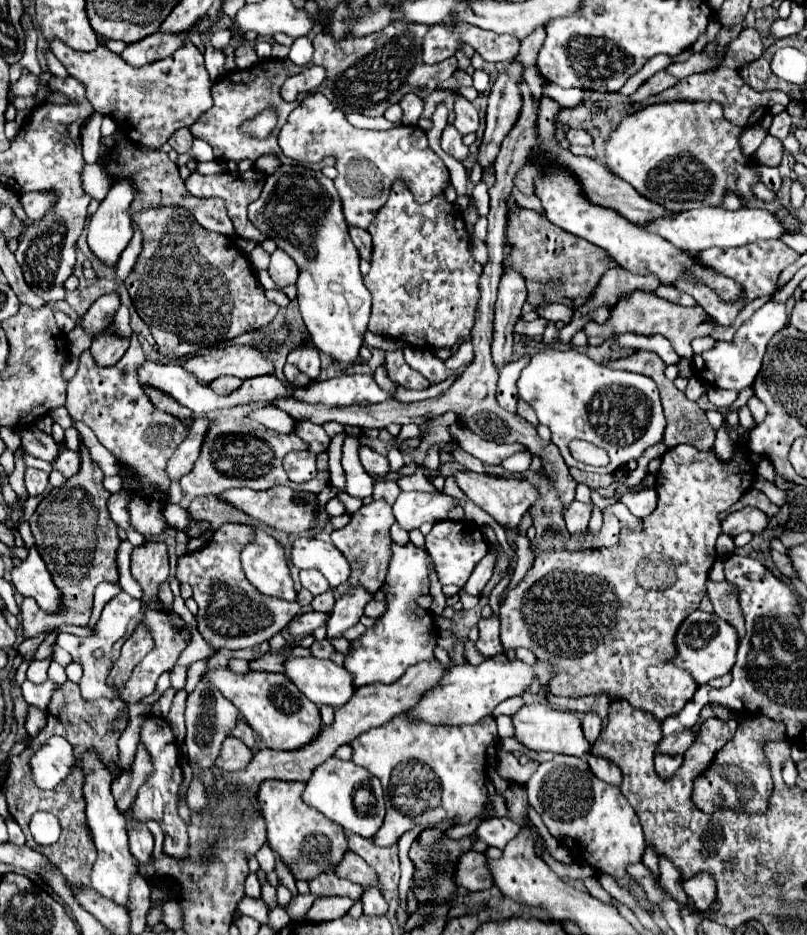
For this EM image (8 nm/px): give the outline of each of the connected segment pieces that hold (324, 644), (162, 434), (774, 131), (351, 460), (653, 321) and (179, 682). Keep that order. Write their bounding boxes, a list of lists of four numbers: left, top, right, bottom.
[[310,640,334,658],[66,334,188,538],[770,112,790,140],[342,440,374,498],[584,292,770,360],[170,665,188,691]]

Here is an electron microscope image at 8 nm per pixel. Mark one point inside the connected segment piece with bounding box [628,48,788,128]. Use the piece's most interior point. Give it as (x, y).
(743, 106)

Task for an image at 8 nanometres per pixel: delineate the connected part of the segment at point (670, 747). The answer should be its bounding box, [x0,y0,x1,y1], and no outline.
[658,730,696,754]

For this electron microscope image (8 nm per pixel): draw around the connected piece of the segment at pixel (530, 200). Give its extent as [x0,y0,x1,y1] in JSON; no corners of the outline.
[512,188,542,212]

